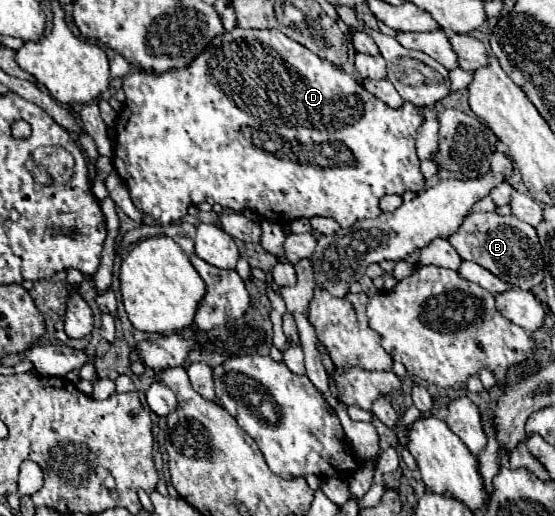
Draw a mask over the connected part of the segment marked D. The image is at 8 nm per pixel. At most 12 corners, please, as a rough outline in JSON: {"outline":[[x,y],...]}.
{"outline":[[276,29],[122,79],[136,209],[286,225],[422,191],[386,107]]}

